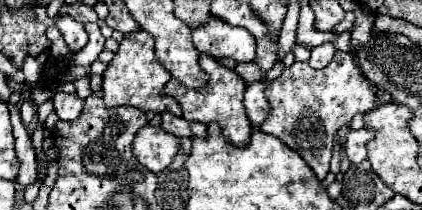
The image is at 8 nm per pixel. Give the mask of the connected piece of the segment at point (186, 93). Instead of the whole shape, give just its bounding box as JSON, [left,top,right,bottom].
[164,54,252,146]

